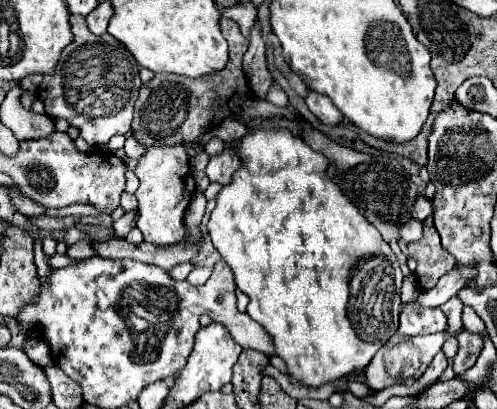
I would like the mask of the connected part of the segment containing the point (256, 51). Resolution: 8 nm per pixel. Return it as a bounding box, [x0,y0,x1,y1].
[244,24,272,98]

